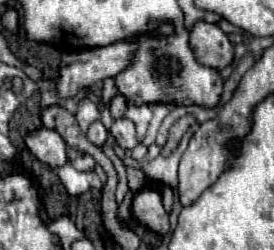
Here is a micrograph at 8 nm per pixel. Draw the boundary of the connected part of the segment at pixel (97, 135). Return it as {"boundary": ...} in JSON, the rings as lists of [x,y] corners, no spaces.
{"boundary":[[[94,121],[94,123],[90,125],[90,129],[88,129],[88,141],[94,143],[96,147],[102,147],[102,145],[106,143],[106,139],[108,139],[106,127],[102,125],[102,121]]]}

